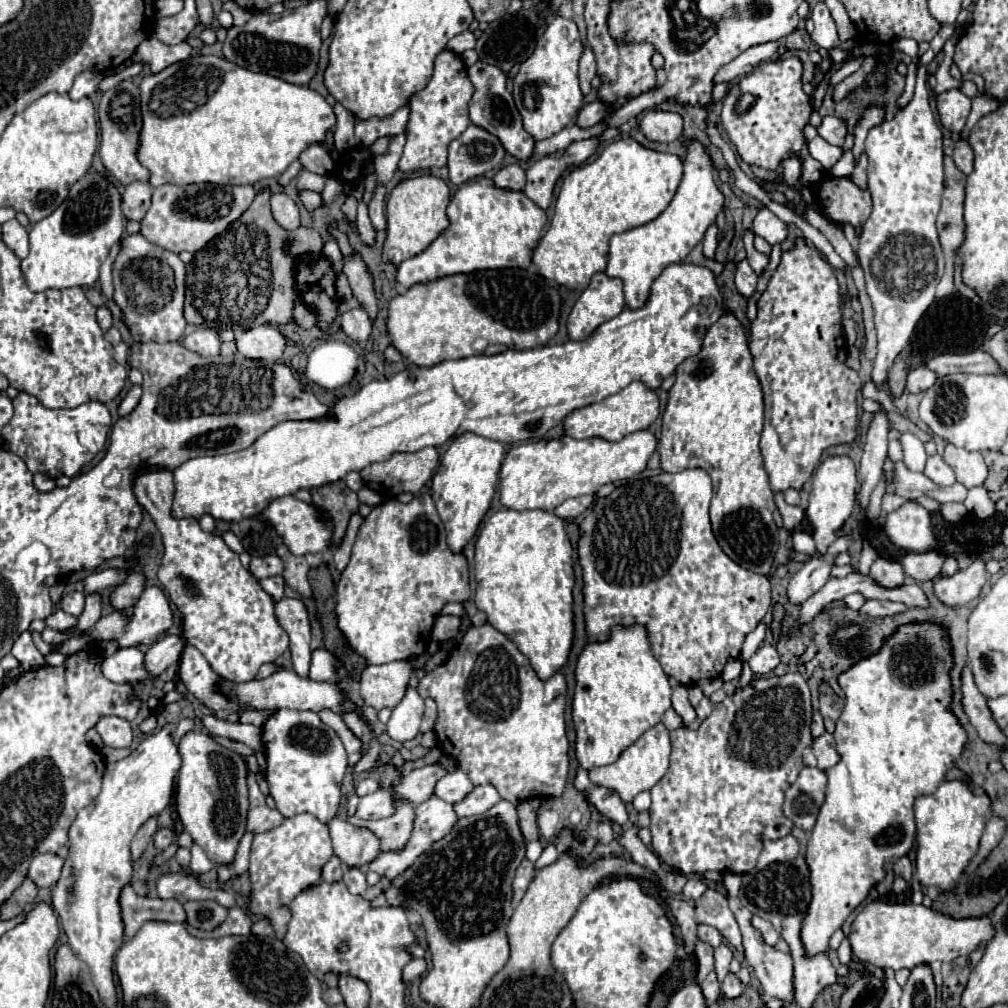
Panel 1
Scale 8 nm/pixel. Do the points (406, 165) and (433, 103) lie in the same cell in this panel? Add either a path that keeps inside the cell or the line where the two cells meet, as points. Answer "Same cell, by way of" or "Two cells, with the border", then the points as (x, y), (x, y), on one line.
Same cell, by way of (408, 166), (422, 140)

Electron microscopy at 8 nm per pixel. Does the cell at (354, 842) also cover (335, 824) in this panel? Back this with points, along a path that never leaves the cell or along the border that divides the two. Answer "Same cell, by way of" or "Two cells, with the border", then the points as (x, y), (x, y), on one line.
Same cell, by way of (350, 843)

